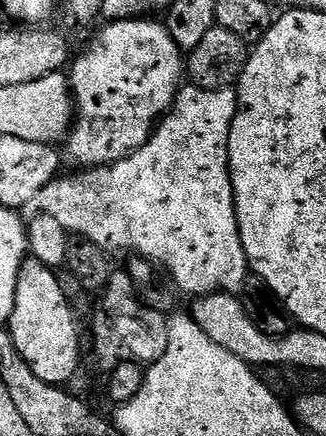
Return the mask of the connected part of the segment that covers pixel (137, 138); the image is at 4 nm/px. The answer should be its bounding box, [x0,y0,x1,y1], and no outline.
[65,17,185,168]

